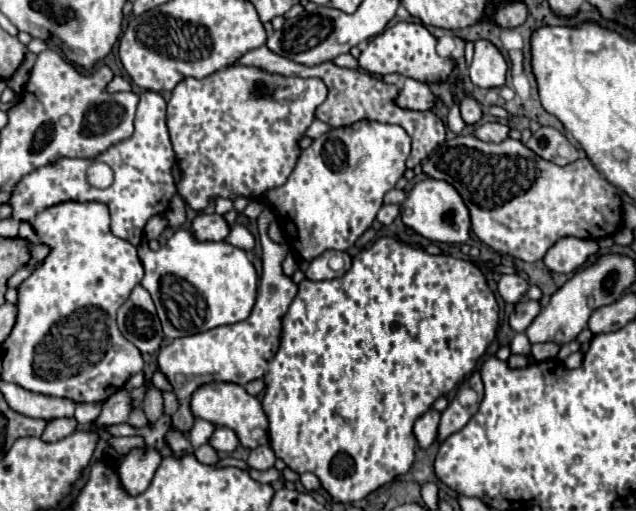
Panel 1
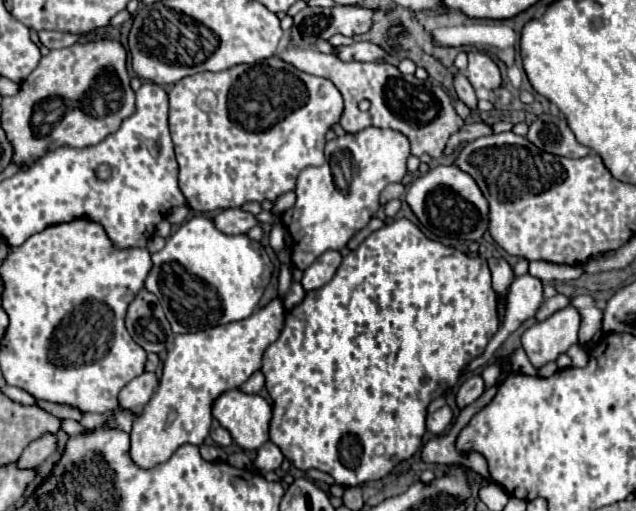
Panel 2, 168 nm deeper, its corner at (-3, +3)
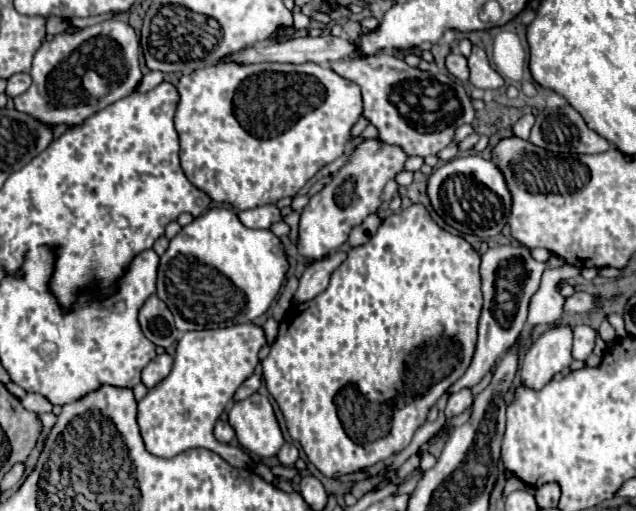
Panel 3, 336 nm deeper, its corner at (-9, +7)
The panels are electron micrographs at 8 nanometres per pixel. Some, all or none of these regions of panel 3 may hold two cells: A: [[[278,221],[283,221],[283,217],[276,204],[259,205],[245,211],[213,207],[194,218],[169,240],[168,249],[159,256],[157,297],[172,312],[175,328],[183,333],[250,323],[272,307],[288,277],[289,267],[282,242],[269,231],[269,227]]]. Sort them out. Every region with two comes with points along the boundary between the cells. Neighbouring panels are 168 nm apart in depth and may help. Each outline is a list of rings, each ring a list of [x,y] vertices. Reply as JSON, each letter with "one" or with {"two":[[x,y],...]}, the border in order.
{"A":{"two":[[237,211],[238,219],[246,226],[268,229]]}}

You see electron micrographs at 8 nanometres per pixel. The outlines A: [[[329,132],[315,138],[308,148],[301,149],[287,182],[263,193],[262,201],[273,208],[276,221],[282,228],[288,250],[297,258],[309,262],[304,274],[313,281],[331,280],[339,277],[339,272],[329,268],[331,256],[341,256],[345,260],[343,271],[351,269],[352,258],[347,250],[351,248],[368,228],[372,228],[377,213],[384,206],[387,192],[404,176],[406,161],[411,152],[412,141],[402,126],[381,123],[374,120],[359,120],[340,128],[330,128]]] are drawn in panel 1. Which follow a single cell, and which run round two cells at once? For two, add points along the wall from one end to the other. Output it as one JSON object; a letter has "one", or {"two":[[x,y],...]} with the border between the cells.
{"A":{"two":[[345,251],[327,249],[317,255],[310,263]]}}

